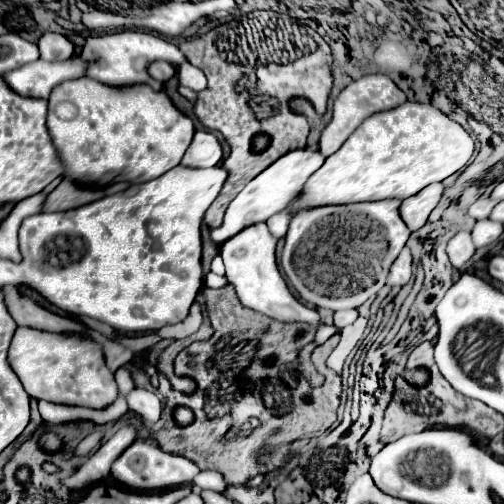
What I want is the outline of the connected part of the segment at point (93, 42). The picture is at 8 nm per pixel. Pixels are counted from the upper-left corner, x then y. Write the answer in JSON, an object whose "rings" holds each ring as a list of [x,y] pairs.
{"rings":[[[121,31],[121,33],[109,33],[99,37],[89,37],[81,55],[89,61],[87,77],[93,77],[101,83],[109,85],[133,85],[133,83],[149,83],[155,91],[161,89],[161,81],[153,79],[149,75],[149,65],[153,61],[171,61],[171,63],[183,63],[185,55],[179,51],[177,45],[145,33],[145,31]]]}

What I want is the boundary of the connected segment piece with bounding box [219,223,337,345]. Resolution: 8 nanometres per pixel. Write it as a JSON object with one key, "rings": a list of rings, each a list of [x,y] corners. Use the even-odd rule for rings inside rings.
{"rings":[[[265,223],[251,225],[247,229],[243,229],[241,233],[237,233],[235,237],[223,241],[219,255],[223,257],[223,263],[225,263],[225,269],[227,269],[227,281],[233,283],[239,301],[253,311],[259,311],[259,313],[263,313],[263,315],[267,315],[275,321],[305,321],[305,323],[315,325],[317,327],[315,343],[321,345],[337,329],[329,327],[329,325],[321,325],[317,311],[305,307],[303,303],[299,303],[291,295],[291,291],[287,289],[281,273],[277,271],[275,247],[277,247],[277,239],[273,239],[273,235],[269,233]]]}

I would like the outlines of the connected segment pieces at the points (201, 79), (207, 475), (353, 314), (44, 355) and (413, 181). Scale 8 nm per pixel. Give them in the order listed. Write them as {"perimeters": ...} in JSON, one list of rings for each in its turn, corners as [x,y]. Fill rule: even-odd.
{"perimeters":[[[[185,61],[183,65],[179,65],[179,85],[191,87],[195,91],[203,91],[207,87],[207,79],[201,69],[197,69],[189,61]]],[[[201,471],[197,475],[197,479],[193,479],[193,485],[199,489],[211,489],[217,493],[223,493],[227,489],[227,483],[223,479],[223,475],[219,471]]],[[[357,309],[337,311],[337,313],[335,313],[335,327],[337,327],[337,329],[341,329],[341,327],[345,327],[345,325],[353,323],[357,317],[359,317],[359,311],[357,311]]],[[[17,327],[7,359],[15,375],[21,379],[23,389],[33,399],[105,409],[119,397],[115,373],[105,363],[103,347],[91,337]]],[[[405,101],[401,107],[367,117],[341,149],[327,157],[323,167],[311,175],[297,207],[379,201],[391,197],[407,199],[423,187],[443,181],[463,169],[469,163],[473,149],[475,143],[471,135],[441,109],[429,103]]]]}

